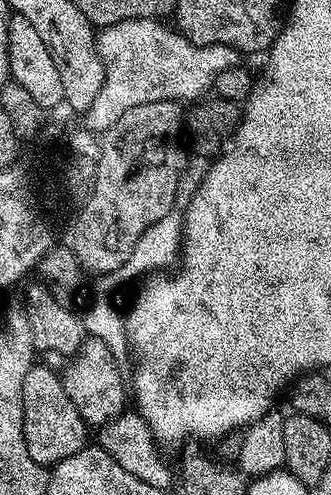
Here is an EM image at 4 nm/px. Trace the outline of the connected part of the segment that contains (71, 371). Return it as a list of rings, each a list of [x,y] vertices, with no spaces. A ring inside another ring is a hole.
[[[87,338],[83,341],[78,352],[66,367],[62,369],[61,375],[65,394],[73,401],[73,406],[77,406],[77,414],[89,426],[102,426],[123,415],[125,405],[129,400],[129,390],[125,385],[125,378],[119,374],[120,365],[111,353],[109,348],[100,340]]]

